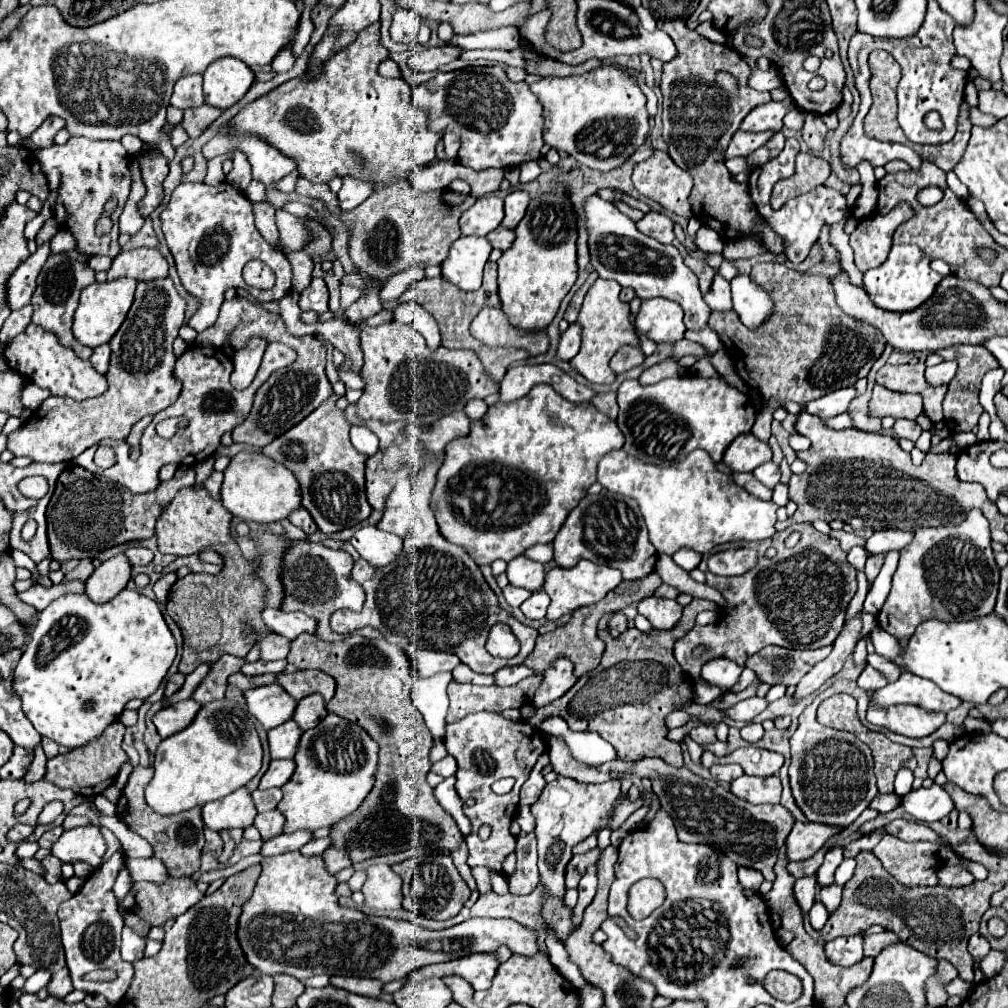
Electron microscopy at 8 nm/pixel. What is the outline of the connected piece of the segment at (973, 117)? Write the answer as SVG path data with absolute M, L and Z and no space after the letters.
M970 107L970 121L972 121L974 125L982 125L982 127L990 127L990 125L996 123L994 117L988 117L988 115L980 113L976 107Z

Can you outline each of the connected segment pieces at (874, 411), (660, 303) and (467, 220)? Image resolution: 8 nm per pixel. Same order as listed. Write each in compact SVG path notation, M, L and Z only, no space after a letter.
M878 383L872 389L872 399L868 403L872 417L894 417L894 419L916 419L922 413L922 397L914 393L898 393L890 391L886 387L880 387Z
M664 297L642 301L642 307L634 319L634 327L640 335L654 343L674 343L684 337L684 313L680 305Z
M496 195L478 197L476 203L466 209L460 217L462 235L478 235L484 237L494 231L504 217L504 203Z

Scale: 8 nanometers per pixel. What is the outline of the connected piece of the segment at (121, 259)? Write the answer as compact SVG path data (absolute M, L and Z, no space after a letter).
M134 249L114 257L108 269L108 281L132 277L136 281L154 281L168 277L168 263L158 249Z

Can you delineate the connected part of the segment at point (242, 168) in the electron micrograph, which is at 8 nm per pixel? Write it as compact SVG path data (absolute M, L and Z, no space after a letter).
M234 149L230 151L232 153L232 161L234 161L234 167L232 171L226 175L226 181L230 185L234 185L236 189L246 189L248 183L252 181L252 173L250 173L250 165L248 165L248 159L242 151Z

